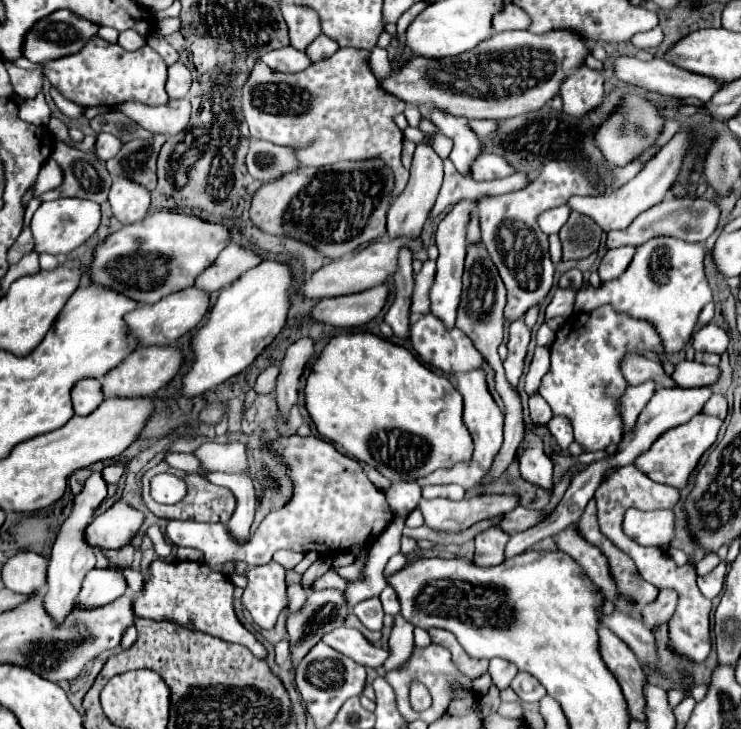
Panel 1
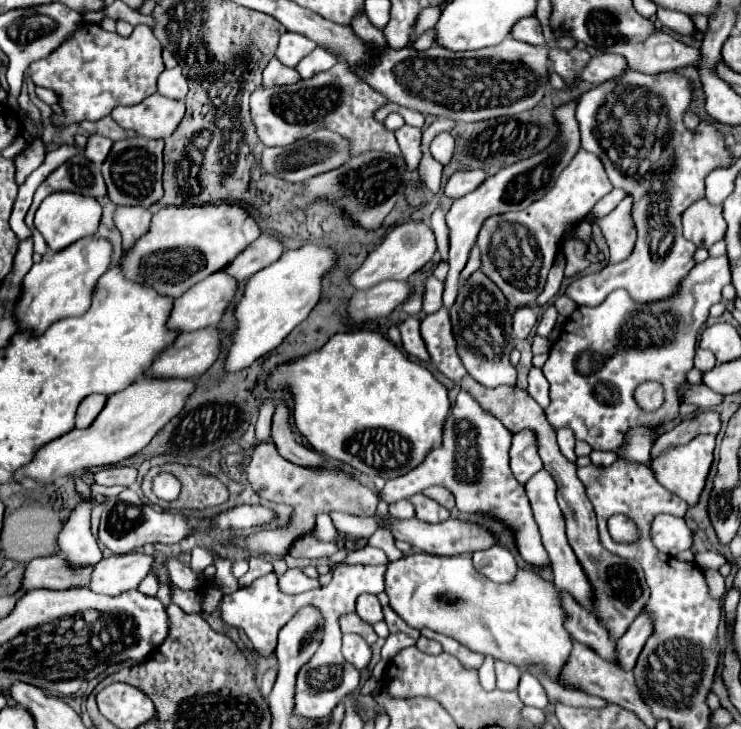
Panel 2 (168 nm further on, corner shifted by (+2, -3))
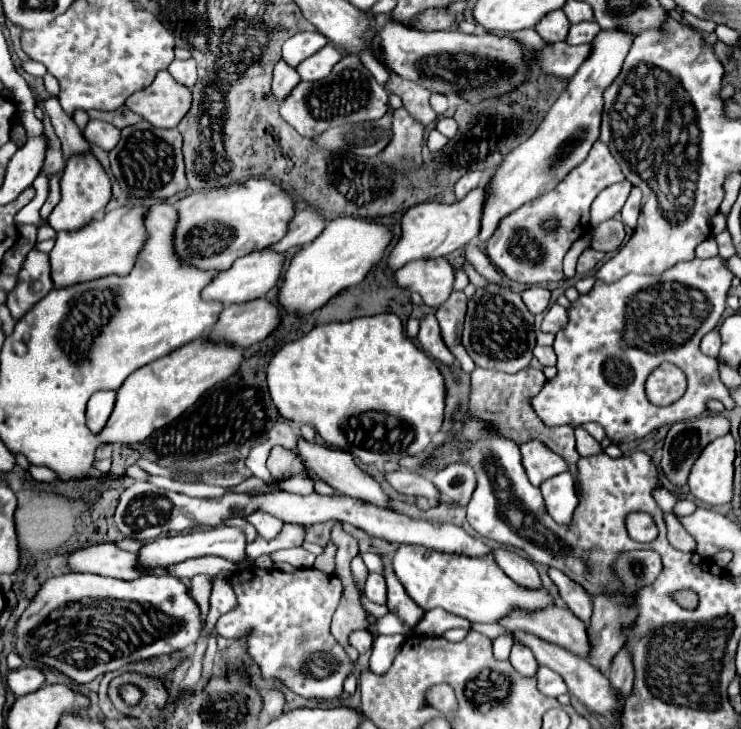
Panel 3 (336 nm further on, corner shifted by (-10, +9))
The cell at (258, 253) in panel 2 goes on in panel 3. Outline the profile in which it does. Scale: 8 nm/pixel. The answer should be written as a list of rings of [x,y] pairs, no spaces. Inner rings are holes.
[[[304,210],[304,212],[298,212],[290,222],[288,222],[288,232],[286,236],[272,244],[270,250],[278,252],[278,254],[284,254],[288,252],[290,248],[294,246],[304,246],[308,242],[312,242],[322,230],[324,230],[324,216],[316,210]]]

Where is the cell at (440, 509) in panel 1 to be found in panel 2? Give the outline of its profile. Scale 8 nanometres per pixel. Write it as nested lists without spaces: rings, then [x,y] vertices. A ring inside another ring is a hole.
[[[416,494],[408,498],[414,508],[416,508],[416,518],[424,520],[424,522],[442,522],[450,518],[450,512],[446,508],[442,508],[440,504],[436,504],[434,500],[426,498],[424,494]]]

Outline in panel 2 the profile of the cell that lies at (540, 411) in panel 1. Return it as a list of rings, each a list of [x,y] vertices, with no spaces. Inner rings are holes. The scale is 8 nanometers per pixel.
[[[522,430],[514,434],[510,448],[510,468],[520,484],[526,484],[536,472],[542,470],[542,460],[538,456],[532,430]]]

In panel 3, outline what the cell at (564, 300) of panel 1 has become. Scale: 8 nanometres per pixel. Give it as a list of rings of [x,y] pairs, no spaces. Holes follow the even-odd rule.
[[[554,304],[554,306],[548,310],[548,314],[544,316],[544,320],[542,320],[542,330],[556,334],[556,332],[562,330],[566,324],[568,324],[568,312],[566,312],[566,308],[560,306],[560,304]]]

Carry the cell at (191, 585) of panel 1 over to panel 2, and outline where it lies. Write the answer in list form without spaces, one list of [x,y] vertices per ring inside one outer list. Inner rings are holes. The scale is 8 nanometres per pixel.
[[[176,586],[172,588],[172,602],[178,604],[184,612],[192,614],[192,612],[202,612],[200,608],[200,602],[202,602],[202,594],[198,590],[190,590],[190,592],[184,592],[184,590],[178,590]]]

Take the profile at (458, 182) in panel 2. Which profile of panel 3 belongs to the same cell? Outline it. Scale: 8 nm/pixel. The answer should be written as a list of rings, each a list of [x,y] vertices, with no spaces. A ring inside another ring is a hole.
[[[468,172],[468,174],[464,174],[464,176],[456,182],[456,188],[454,188],[456,198],[460,200],[460,198],[464,198],[470,190],[474,190],[474,188],[478,186],[478,180],[480,180],[480,172]]]

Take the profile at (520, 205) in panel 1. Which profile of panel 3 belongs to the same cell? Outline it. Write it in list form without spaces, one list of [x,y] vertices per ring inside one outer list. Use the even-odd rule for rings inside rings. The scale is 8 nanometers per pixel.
[[[598,140],[594,142],[588,158],[572,168],[564,182],[560,182],[552,192],[520,206],[516,212],[500,220],[496,232],[486,242],[486,254],[490,262],[502,270],[510,280],[520,284],[554,284],[562,280],[562,258],[568,248],[582,236],[588,234],[590,224],[590,204],[606,186],[624,180],[620,166],[616,164],[610,150]],[[556,220],[556,228],[544,230],[542,224]]]

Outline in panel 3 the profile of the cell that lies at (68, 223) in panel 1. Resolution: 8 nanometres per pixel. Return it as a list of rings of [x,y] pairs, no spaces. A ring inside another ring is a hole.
[[[74,156],[66,162],[62,180],[60,180],[60,202],[54,206],[52,214],[48,216],[48,224],[56,230],[68,230],[74,232],[82,226],[86,226],[100,210],[106,208],[106,204],[112,198],[112,188],[110,188],[110,178],[100,166],[100,162],[94,156]]]

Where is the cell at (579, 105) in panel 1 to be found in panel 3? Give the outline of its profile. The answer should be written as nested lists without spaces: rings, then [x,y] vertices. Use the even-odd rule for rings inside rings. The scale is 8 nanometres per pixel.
[[[580,22],[580,24],[570,26],[566,42],[570,46],[572,44],[590,44],[598,32],[600,32],[600,26],[596,22]]]

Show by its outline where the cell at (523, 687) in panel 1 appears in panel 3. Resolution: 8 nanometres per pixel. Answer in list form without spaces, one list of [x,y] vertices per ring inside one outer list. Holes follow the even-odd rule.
[[[540,666],[540,668],[538,668],[536,680],[538,680],[538,690],[540,690],[544,696],[558,698],[560,694],[566,694],[566,692],[568,692],[562,676],[556,674],[556,672],[552,672],[552,670],[546,668],[546,666]]]

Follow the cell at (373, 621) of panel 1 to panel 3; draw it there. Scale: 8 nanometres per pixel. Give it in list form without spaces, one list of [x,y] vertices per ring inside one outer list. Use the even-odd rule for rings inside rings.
[[[368,574],[368,580],[364,584],[364,594],[368,600],[376,604],[386,604],[386,580],[380,574]]]

